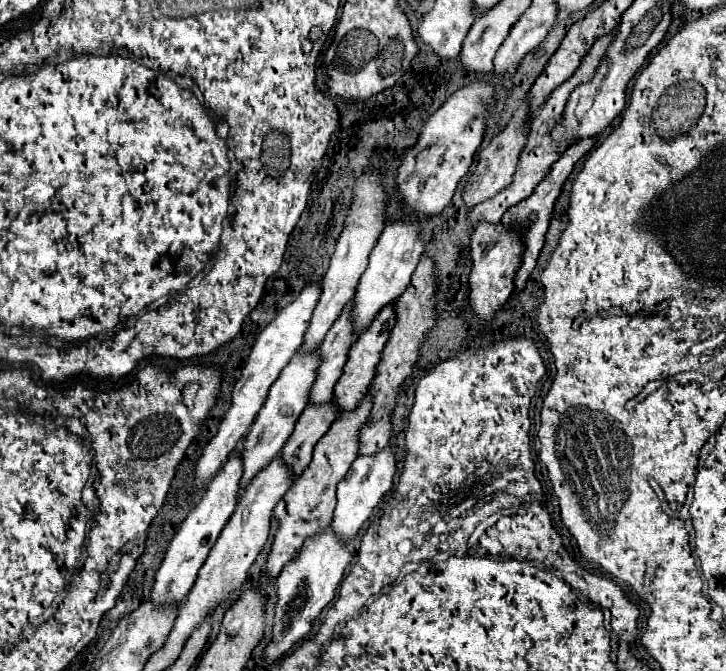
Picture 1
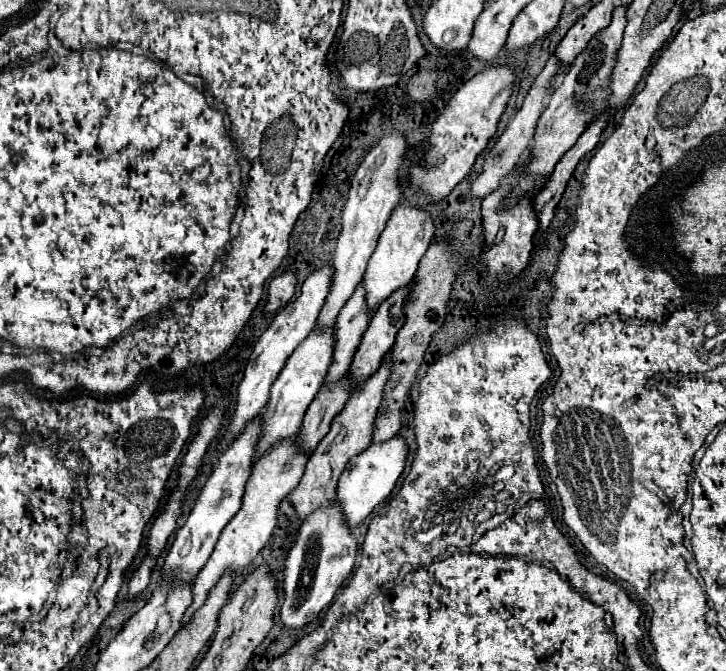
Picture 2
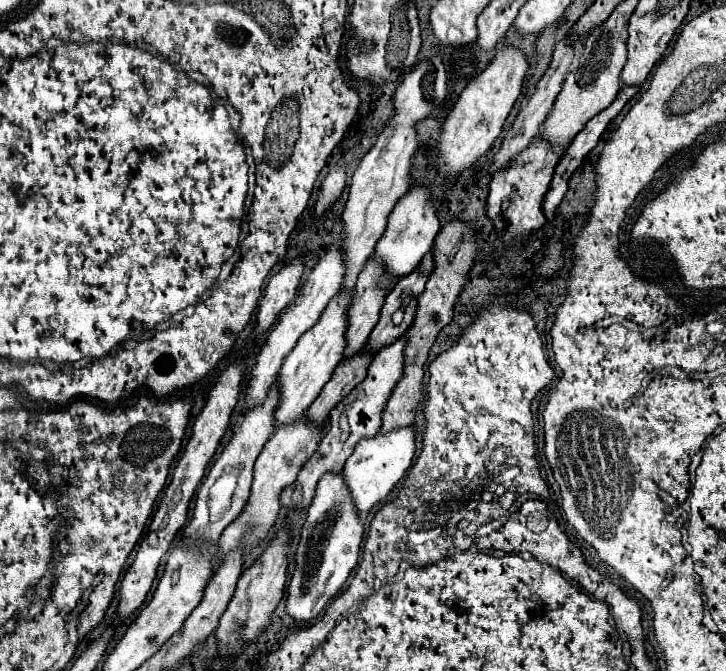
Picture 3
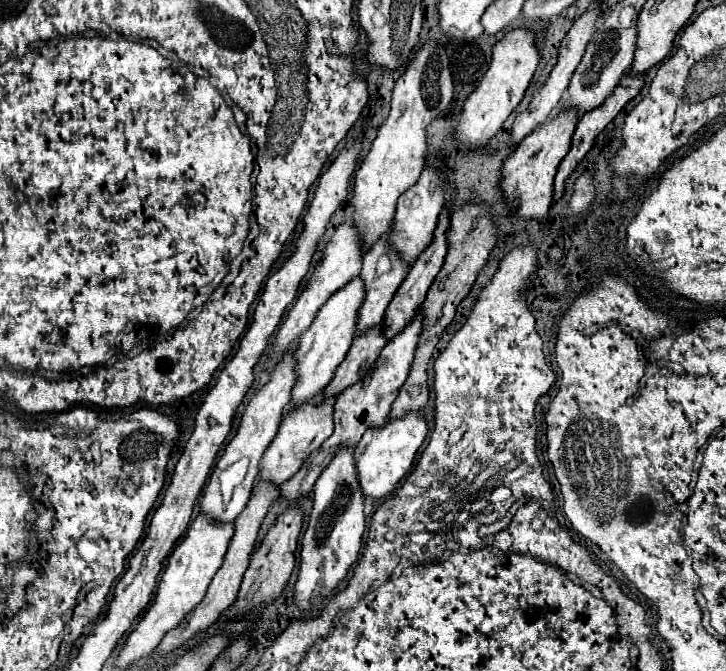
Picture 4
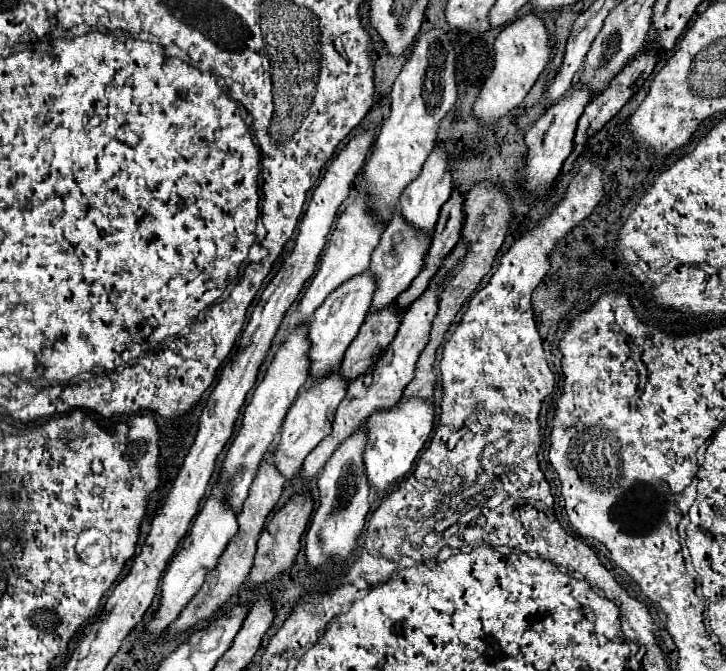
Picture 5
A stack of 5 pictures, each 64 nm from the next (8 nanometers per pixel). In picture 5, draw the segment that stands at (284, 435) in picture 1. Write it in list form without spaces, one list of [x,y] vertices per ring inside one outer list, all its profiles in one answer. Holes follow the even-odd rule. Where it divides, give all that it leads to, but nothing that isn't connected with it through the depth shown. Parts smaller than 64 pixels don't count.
[[[358,274],[356,278],[350,278],[348,282],[344,282],[344,286],[336,288],[332,294],[328,294],[328,298],[324,300],[324,304],[316,310],[316,314],[310,320],[310,374],[312,376],[324,376],[330,370],[334,370],[336,364],[342,362],[344,358],[344,350],[350,346],[350,342],[354,340],[354,336],[358,334],[358,328],[362,326],[366,314],[368,314],[368,302],[372,302],[372,290],[376,290],[376,278],[372,278],[372,274]]]

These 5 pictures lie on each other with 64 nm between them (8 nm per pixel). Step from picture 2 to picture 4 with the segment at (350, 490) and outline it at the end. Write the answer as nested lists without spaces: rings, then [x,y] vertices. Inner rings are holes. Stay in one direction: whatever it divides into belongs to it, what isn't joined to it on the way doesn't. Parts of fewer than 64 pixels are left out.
[[[412,410],[412,414],[408,414],[404,418],[386,418],[386,422],[384,422],[384,426],[380,426],[380,430],[364,432],[364,436],[358,442],[356,452],[354,452],[364,498],[378,500],[396,488],[398,480],[402,480],[410,472],[416,452],[422,446],[426,434],[428,434],[428,420],[422,414],[422,410]]]

